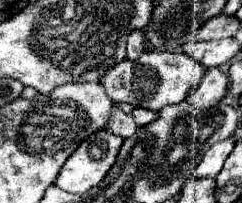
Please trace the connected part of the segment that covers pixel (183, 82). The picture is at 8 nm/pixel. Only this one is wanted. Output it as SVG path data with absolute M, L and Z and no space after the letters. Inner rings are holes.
M181 49L173 53L149 51L149 53L141 53L137 61L129 61L129 59L121 61L113 69L109 69L109 73L105 73L101 83L105 85L105 91L113 101L159 111L165 105L175 105L185 101L187 93L201 83L203 73L205 69L199 65L199 61L193 61L193 57L189 57Z

